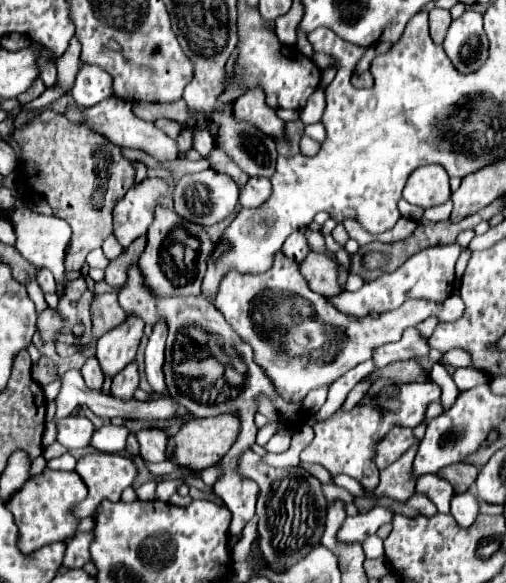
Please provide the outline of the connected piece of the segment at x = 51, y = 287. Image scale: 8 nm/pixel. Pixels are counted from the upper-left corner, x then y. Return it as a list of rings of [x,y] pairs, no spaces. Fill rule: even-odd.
[[[43,269],[43,271],[37,275],[37,283],[39,283],[39,287],[43,289],[43,293],[57,293],[57,285],[55,285],[53,273],[51,273],[49,269]]]

